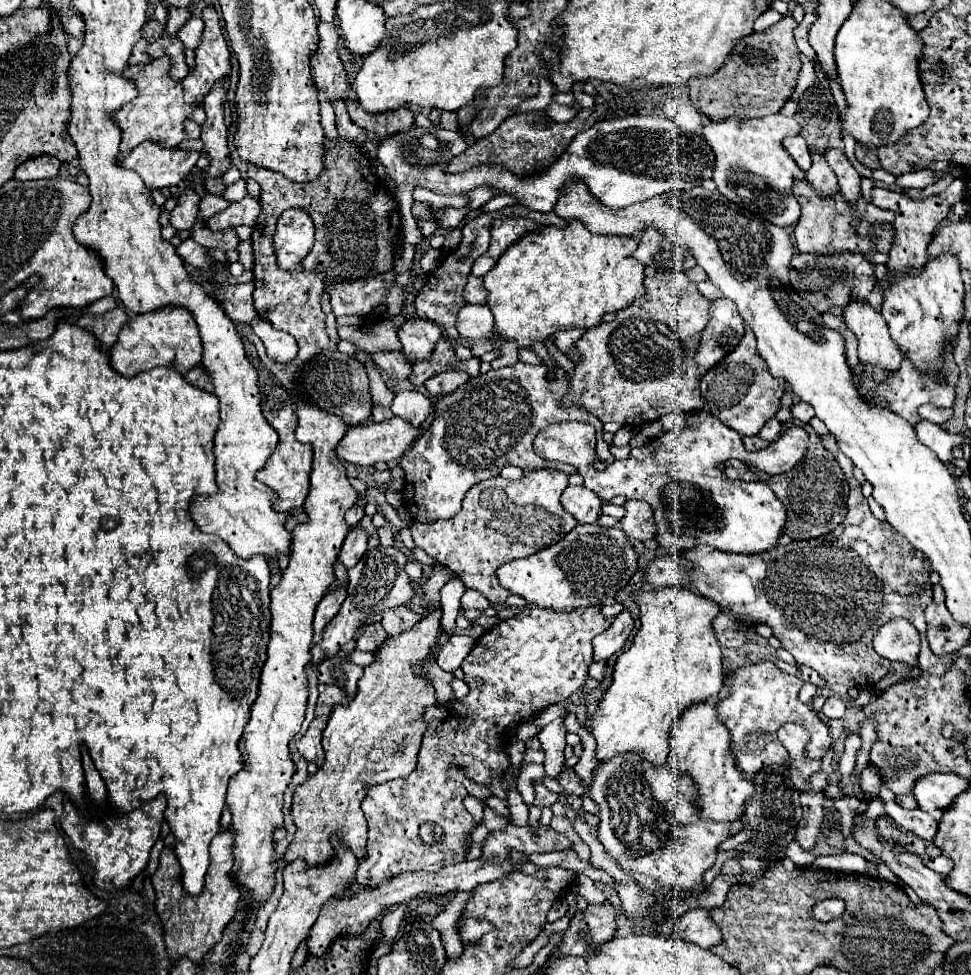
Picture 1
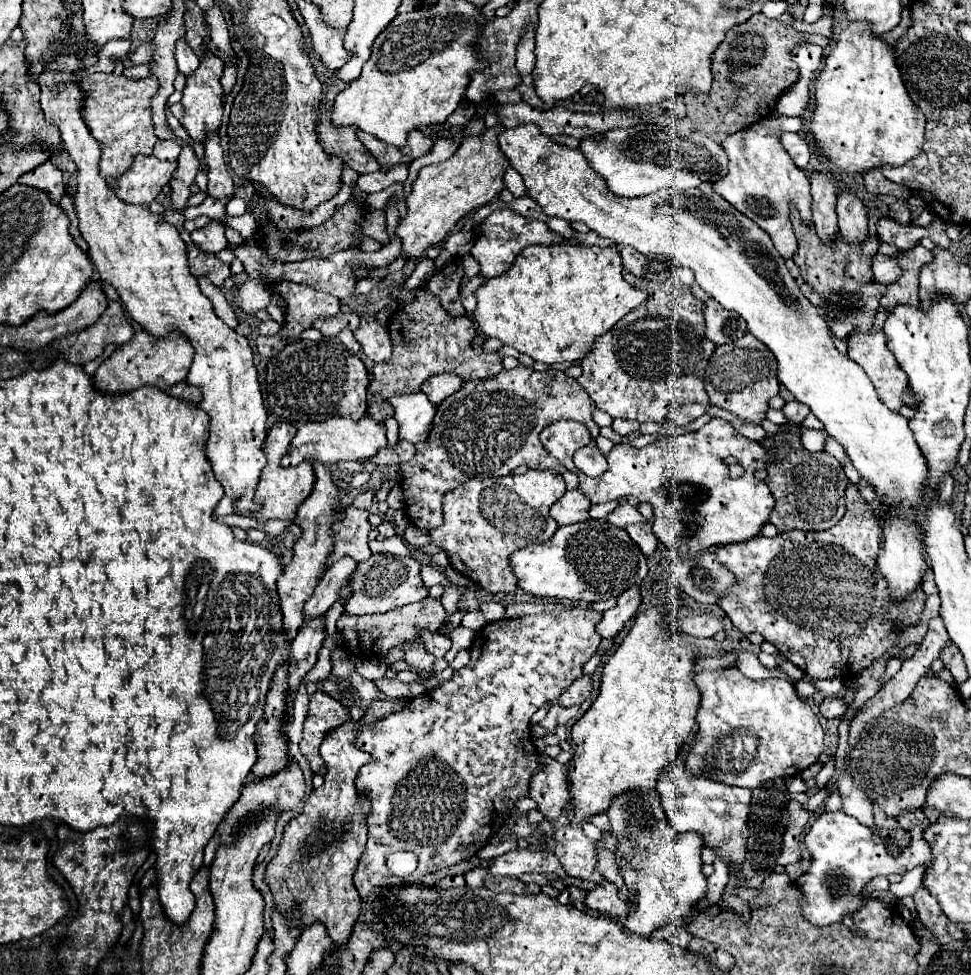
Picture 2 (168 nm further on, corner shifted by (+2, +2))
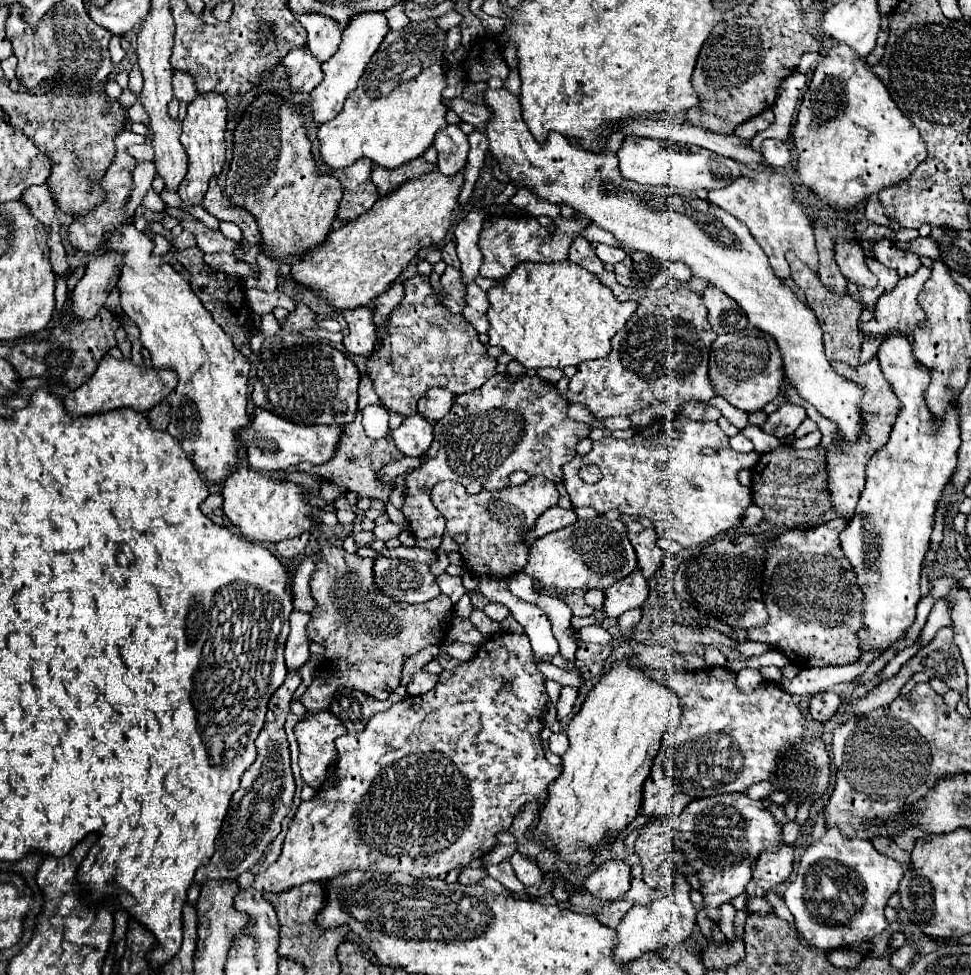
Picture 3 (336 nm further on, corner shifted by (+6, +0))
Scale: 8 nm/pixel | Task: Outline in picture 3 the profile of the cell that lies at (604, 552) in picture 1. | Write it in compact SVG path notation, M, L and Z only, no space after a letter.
M599 515L537 539L529 549L523 573L533 577L539 589L565 595L573 591L605 591L613 583L631 575L635 569L639 569L639 563L627 537L627 527L621 521L609 521Z

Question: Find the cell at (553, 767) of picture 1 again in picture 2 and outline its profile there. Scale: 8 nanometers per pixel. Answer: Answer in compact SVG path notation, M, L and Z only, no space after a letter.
M541 755L541 763L545 765L545 769L537 773L537 777L533 777L529 795L537 803L537 809L545 815L545 819L553 823L571 799L567 765L561 765L545 755Z

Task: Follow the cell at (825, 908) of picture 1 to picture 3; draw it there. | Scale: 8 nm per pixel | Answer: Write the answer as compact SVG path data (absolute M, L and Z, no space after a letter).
M829 827L821 839L803 851L795 883L791 883L785 891L785 903L795 917L795 927L811 945L827 951L849 947L859 939L881 935L887 929L887 917L883 909L887 905L887 899L897 891L901 875L905 875L909 867L911 863L899 863L891 857L881 855L867 839L845 839L837 827Z

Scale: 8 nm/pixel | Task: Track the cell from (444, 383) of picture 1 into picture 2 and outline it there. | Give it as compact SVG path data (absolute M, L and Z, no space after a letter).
M441 373L437 377L429 377L429 381L425 381L425 385L421 385L421 391L437 407L453 391L461 389L461 385L463 385L463 381L457 379L457 375L453 375L453 373Z

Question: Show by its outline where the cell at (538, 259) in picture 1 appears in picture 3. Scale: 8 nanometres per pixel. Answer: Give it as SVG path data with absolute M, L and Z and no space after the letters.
M573 261L521 263L487 291L489 345L503 347L527 369L579 365L611 351L613 335L637 309L635 301L617 301L613 291Z

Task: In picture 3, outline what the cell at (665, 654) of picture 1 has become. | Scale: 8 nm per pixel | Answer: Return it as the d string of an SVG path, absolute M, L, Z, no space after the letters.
M623 657L613 663L611 671L605 673L599 683L591 689L581 711L571 719L565 733L569 737L569 749L561 757L563 771L549 785L547 803L541 809L541 821L537 825L541 841L553 845L561 851L561 857L569 863L589 863L593 853L605 847L603 839L607 831L623 831L641 809L641 789L645 779L649 779L649 767L653 765L653 755L661 751L661 739L665 731L681 723L681 701L665 685L649 679L649 675L637 665L637 657Z

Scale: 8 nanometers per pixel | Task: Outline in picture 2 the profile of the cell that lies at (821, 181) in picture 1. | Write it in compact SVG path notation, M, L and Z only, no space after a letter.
M813 173L811 181L811 195L813 195L813 223L815 231L823 243L833 243L837 239L837 215L835 215L835 185L823 175Z

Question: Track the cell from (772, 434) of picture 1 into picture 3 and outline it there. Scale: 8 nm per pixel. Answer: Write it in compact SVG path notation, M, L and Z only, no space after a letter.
M737 433L735 437L731 437L731 447L735 449L735 451L753 451L753 443L743 435L743 433Z

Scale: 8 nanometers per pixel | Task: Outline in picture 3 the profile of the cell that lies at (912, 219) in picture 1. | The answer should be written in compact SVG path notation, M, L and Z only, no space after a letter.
M921 267L911 277L899 279L893 291L883 293L877 301L875 315L869 323L861 325L863 335L889 335L901 331L913 337L913 331L919 323L925 321L925 311L921 309L917 297L929 279L931 269Z

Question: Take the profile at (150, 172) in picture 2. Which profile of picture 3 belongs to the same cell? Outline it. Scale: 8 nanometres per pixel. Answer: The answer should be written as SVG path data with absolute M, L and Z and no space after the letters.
M130 130L123 131L115 138L116 154L113 165L109 167L107 175L101 179L101 187L105 189L105 201L101 205L97 205L85 219L75 219L69 227L71 235L69 235L69 243L85 253L93 253L101 247L103 243L103 235L115 231L119 225L123 225L123 221L127 221L127 215L123 213L125 207L127 207L127 201L129 201L129 193L131 193L131 187L133 187L133 169L137 165L137 161L127 153L126 149L133 144L142 144L145 142L145 138L139 134L136 134Z

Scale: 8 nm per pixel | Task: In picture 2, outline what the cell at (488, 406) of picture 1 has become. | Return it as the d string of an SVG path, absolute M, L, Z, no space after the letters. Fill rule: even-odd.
M519 365L485 381L463 383L457 393L449 395L437 407L429 441L415 445L415 457L401 465L401 489L409 521L425 531L437 529L443 523L443 493L471 479L505 477L519 465L563 473L563 465L543 449L539 433L547 425L567 419L581 421L589 433L597 437L599 425L591 417L593 409L595 405L581 385L555 369L539 373ZM559 377L563 377L565 383L559 383Z

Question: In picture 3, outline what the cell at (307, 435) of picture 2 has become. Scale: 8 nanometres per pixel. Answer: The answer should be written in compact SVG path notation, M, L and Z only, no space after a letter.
M255 409L253 421L245 429L239 431L239 437L243 439L247 447L249 467L255 471L265 471L265 473L283 471L303 461L313 465L325 463L335 455L341 435L343 435L341 425L295 425L263 409Z

